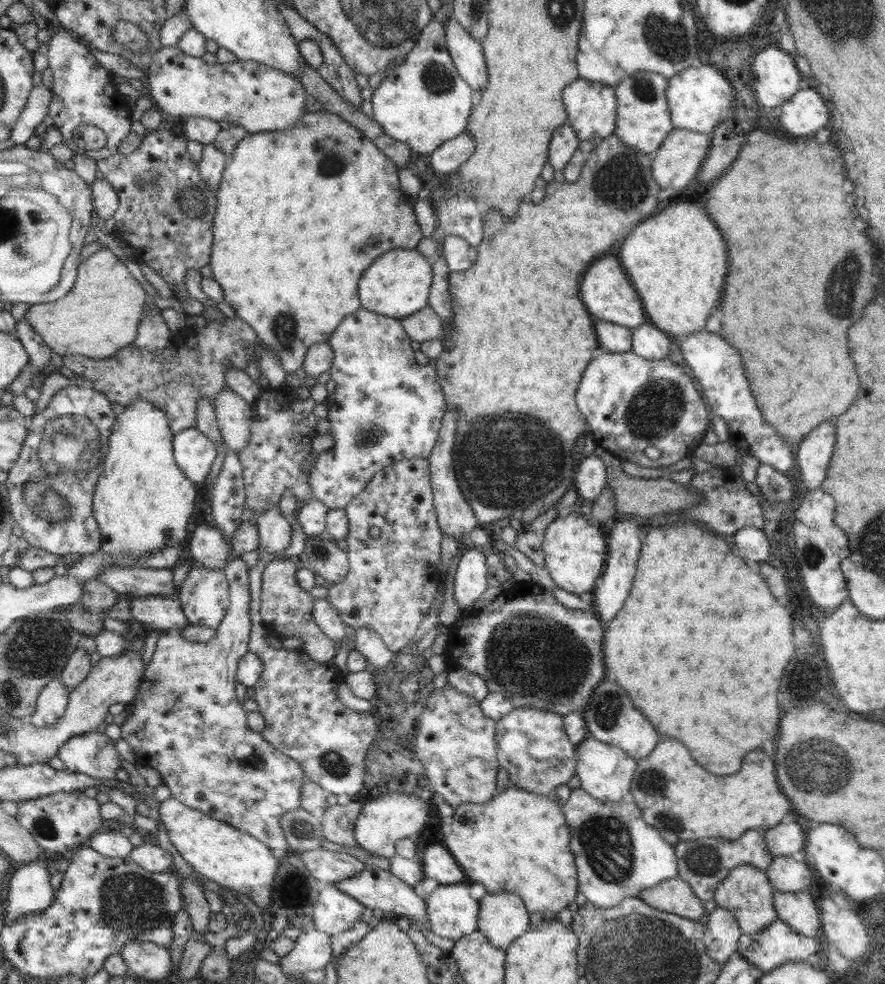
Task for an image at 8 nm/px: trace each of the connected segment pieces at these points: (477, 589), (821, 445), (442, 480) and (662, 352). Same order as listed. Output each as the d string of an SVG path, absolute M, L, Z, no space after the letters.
M480 548L466 549L454 576L456 606L473 606L488 588L488 576L486 554Z
M822 422L810 434L806 434L798 445L796 460L800 468L800 479L808 490L820 488L834 452L834 444L836 444L834 422Z
M450 409L444 413L442 424L438 433L438 440L427 458L431 474L432 494L434 506L436 507L436 520L442 529L443 535L452 535L456 540L460 540L464 533L470 532L478 526L476 515L470 504L466 502L462 489L458 488L458 479L454 473L454 442L456 442L456 428L458 428L458 409Z
M642 324L632 330L632 348L638 356L650 360L660 360L666 358L670 350L670 338L662 330Z

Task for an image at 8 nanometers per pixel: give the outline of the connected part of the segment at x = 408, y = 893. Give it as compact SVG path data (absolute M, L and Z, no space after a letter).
M370 867L360 875L332 883L334 883L338 889L344 891L346 895L358 899L358 902L361 902L365 908L370 908L370 910L378 908L378 910L394 912L399 916L412 918L412 920L416 920L420 926L424 926L424 928L431 931L428 913L426 913L426 901L414 893L413 887L398 879L390 871Z

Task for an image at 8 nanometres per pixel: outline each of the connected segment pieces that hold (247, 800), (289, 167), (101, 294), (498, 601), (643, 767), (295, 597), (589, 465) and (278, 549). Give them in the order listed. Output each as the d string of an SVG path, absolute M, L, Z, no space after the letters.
M232 550L230 559L227 561L227 565L223 570L226 581L228 582L229 591L229 604L226 610L224 619L220 622L218 628L215 629L214 636L206 642L188 642L182 638L181 630L164 630L160 632L158 641L156 642L156 651L154 656L144 670L144 676L141 682L141 686L138 687L136 696L131 700L129 706L129 717L120 726L122 729L122 737L133 748L135 753L135 764L142 764L142 766L152 766L154 770L160 772L160 778L170 790L171 796L176 800L182 802L182 804L188 805L194 810L201 810L204 814L210 815L214 819L220 819L222 822L230 823L233 827L241 831L246 831L248 834L254 836L254 838L260 840L266 846L272 850L286 850L288 848L288 841L286 841L286 833L280 825L280 816L284 812L290 812L290 810L296 810L300 807L300 794L302 794L302 784L306 782L307 778L304 775L304 769L302 765L298 765L292 757L282 753L281 750L274 748L260 733L253 732L247 726L247 712L244 711L242 704L236 697L236 675L239 669L239 661L242 656L245 656L251 650L253 623L250 619L252 598L250 595L250 575L248 575L249 566L246 564L240 555L236 554Z
M325 110L306 112L289 130L250 133L248 137L242 139L228 159L222 181L216 191L216 199L218 199L218 204L216 204L216 214L214 214L214 222L212 222L213 246L209 262L212 278L222 287L224 300L234 308L234 314L252 326L257 334L257 340L280 357L282 370L293 378L297 378L301 374L308 347L312 344L329 341L342 319L361 307L358 298L358 282L362 278L364 270L372 264L372 260L393 249L416 250L423 238L420 224L416 219L413 200L402 191L399 170L394 162L358 128L340 116Z
M109 249L100 250L78 265L76 280L68 294L51 303L30 306L24 315L52 352L105 359L135 342L147 293Z
M514 582L508 590L493 601L471 614L462 616L449 627L448 644L444 651L449 668L462 668L482 677L489 691L503 694L515 707L532 707L554 711L562 716L583 711L590 700L592 688L596 688L604 676L602 640L604 630L591 609L566 608L544 587L530 582Z
M664 738L646 758L637 761L630 792L642 811L642 820L660 830L671 845L706 837L733 841L748 829L763 832L763 826L770 829L792 814L792 804L776 784L774 762L762 748L750 750L736 774L716 776L696 764L680 740Z
M287 558L274 559L266 564L262 572L259 612L268 634L286 636L302 640L302 649L315 662L332 660L338 652L339 644L326 635L313 618L314 600L311 594L298 585L296 566Z
M589 452L584 455L582 464L576 468L571 484L576 490L580 500L594 501L595 498L607 487L608 475L604 461Z
M270 506L260 516L254 516L253 521L258 529L260 550L274 556L288 550L292 540L292 527L291 523L280 514L278 506Z

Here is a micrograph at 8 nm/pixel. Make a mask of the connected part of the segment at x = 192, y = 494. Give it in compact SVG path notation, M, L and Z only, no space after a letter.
M138 399L116 415L112 425L106 457L103 458L102 475L98 477L92 498L94 518L100 525L104 553L122 555L126 561L132 557L154 552L162 547L182 547L188 536L188 519L192 518L196 500L196 484L178 468L174 461L172 438L168 417L154 402Z

